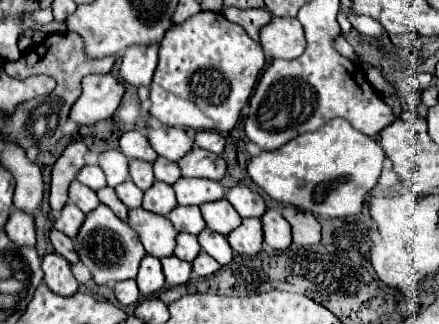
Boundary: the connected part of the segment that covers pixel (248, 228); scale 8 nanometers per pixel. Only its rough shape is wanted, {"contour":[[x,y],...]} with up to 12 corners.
{"contour":[[244,219],[228,235],[234,253],[262,251],[260,219]]}

